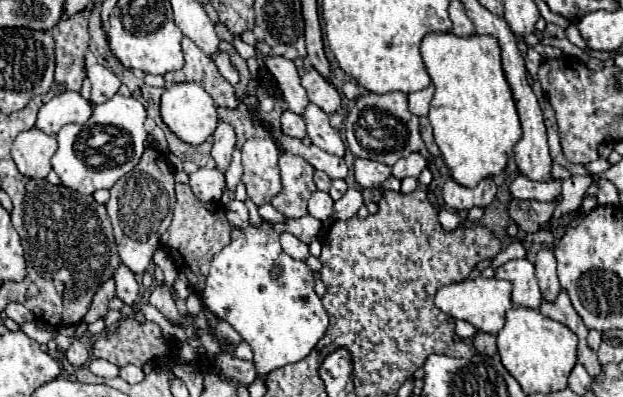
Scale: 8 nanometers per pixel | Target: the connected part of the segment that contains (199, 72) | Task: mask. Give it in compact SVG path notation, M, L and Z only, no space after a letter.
M182 38L182 52L184 52L186 64L182 70L168 72L164 76L166 84L194 82L212 96L216 106L222 106L222 108L240 106L240 98L236 96L232 84L228 84L224 76L218 72L212 56L202 52L190 38Z

